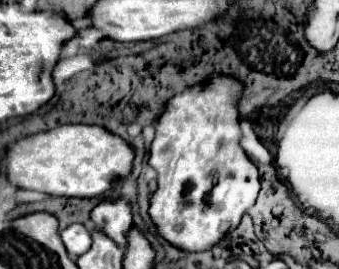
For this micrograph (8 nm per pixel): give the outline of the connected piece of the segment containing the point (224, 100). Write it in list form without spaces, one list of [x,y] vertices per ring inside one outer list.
[[[213,75],[201,85],[193,85],[183,93],[171,97],[163,115],[155,125],[155,139],[151,141],[149,165],[157,171],[159,189],[151,197],[151,217],[159,233],[183,251],[205,251],[217,245],[225,233],[235,229],[247,213],[259,193],[259,173],[249,161],[241,147],[241,127],[239,127],[239,97],[243,83],[227,75]]]

